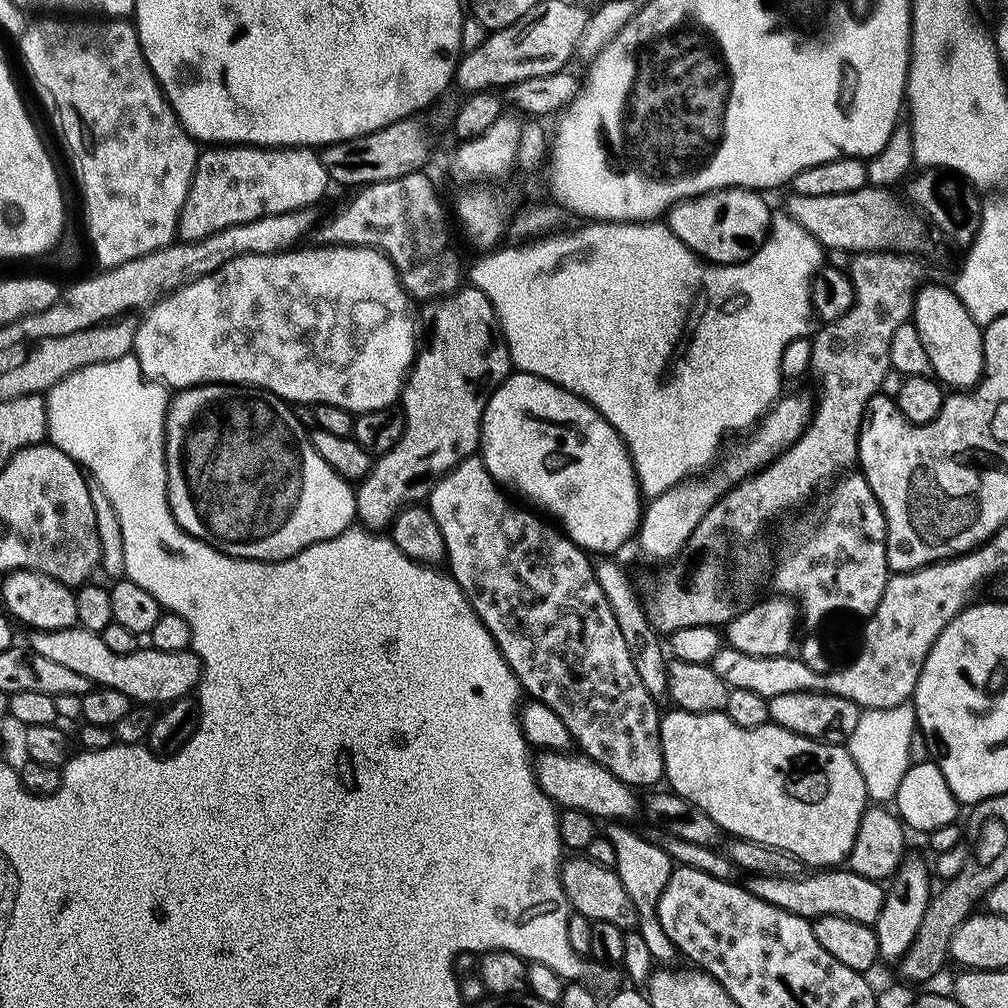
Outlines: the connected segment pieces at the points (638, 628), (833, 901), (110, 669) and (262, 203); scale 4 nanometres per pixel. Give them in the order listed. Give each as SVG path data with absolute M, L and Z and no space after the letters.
M602 558L596 562L593 574L602 587L607 602L610 603L611 612L618 622L618 628L622 631L622 638L626 639L626 644L634 658L635 669L638 670L638 676L642 679L642 684L653 700L660 702L668 694L668 676L667 676L667 659L664 658L661 637L656 629L648 620L647 611L640 602L623 570L614 562L613 559Z
M844 866L831 870L816 870L798 877L749 875L746 881L748 893L762 898L795 916L803 916L811 922L820 916L841 916L854 922L875 925L882 910L885 889L877 881L862 878L862 874Z
M82 627L67 628L58 631L31 631L29 633L29 649L37 656L53 659L54 662L60 662L62 666L67 666L83 677L88 677L95 685L107 687L110 689L122 690L124 694L130 697L134 702L162 702L168 704L174 700L179 700L183 696L189 695L197 689L200 678L203 676L203 668L200 659L191 649L182 651L158 651L151 646L142 646L138 651L132 651L130 654L120 655L114 653L106 646L99 633L88 631Z
M208 146L196 157L196 169L176 231L181 241L204 239L227 227L254 222L264 215L316 206L328 188L326 166L322 166L319 151L311 147Z

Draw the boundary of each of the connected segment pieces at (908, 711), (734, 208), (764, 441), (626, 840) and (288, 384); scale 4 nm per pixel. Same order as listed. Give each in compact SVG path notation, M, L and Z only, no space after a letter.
M911 703L899 704L893 708L869 708L861 711L858 718L858 726L854 726L854 734L848 739L846 747L849 754L854 758L854 766L858 766L858 774L862 774L862 782L866 782L869 801L895 801L898 794L898 786L902 786L902 778L912 764L910 738L917 730L916 710Z
M721 188L705 196L682 200L667 213L666 223L672 233L691 252L712 266L743 264L768 239L773 209L759 191L750 188Z
M781 397L776 404L774 404L770 411L766 412L763 418L759 421L759 424L755 427L755 430L750 434L752 435L747 442L742 442L725 449L724 456L724 478L710 478L708 480L696 480L700 478L689 478L684 481L680 481L671 487L670 490L664 491L662 494L653 497L645 505L641 515L640 526L636 536L636 543L638 542L641 552L656 560L669 560L675 559L688 544L688 538L693 532L694 527L698 526L698 522L705 516L706 511L712 508L713 505L720 499L727 487L727 484L739 483L745 478L745 476L752 475L753 472L759 471L761 466L768 463L773 457L779 455L783 449L787 448L793 442L795 442L806 429L811 415L814 411L813 401L809 401L806 398L786 398Z
M616 822L607 829L606 835L614 846L616 855L615 870L618 878L622 878L622 886L626 886L626 894L630 894L630 902L634 902L634 910L638 921L638 931L647 943L653 961L660 966L668 966L677 959L678 953L672 947L670 938L666 938L666 930L662 930L662 922L658 922L658 898L662 898L662 890L666 890L666 882L670 882L670 874L674 861L660 848L652 838L639 836L627 823Z
M347 244L315 246L316 248L302 247L272 255L237 256L209 276L200 276L158 301L148 312L145 312L136 330L134 359L140 365L141 372L150 380L167 384L172 390L191 388L194 384L231 384L247 386L252 390L263 390L265 393L273 392L268 394L273 397L281 396L284 400L293 400L296 404L342 406L354 414L391 409L400 399L405 379L418 351L418 340L416 344L412 324L408 321L409 297L404 294L396 296L398 284L395 279L389 278L383 284L380 280L371 280L368 277L368 272L360 260L377 259L378 253L374 248L358 248Z

